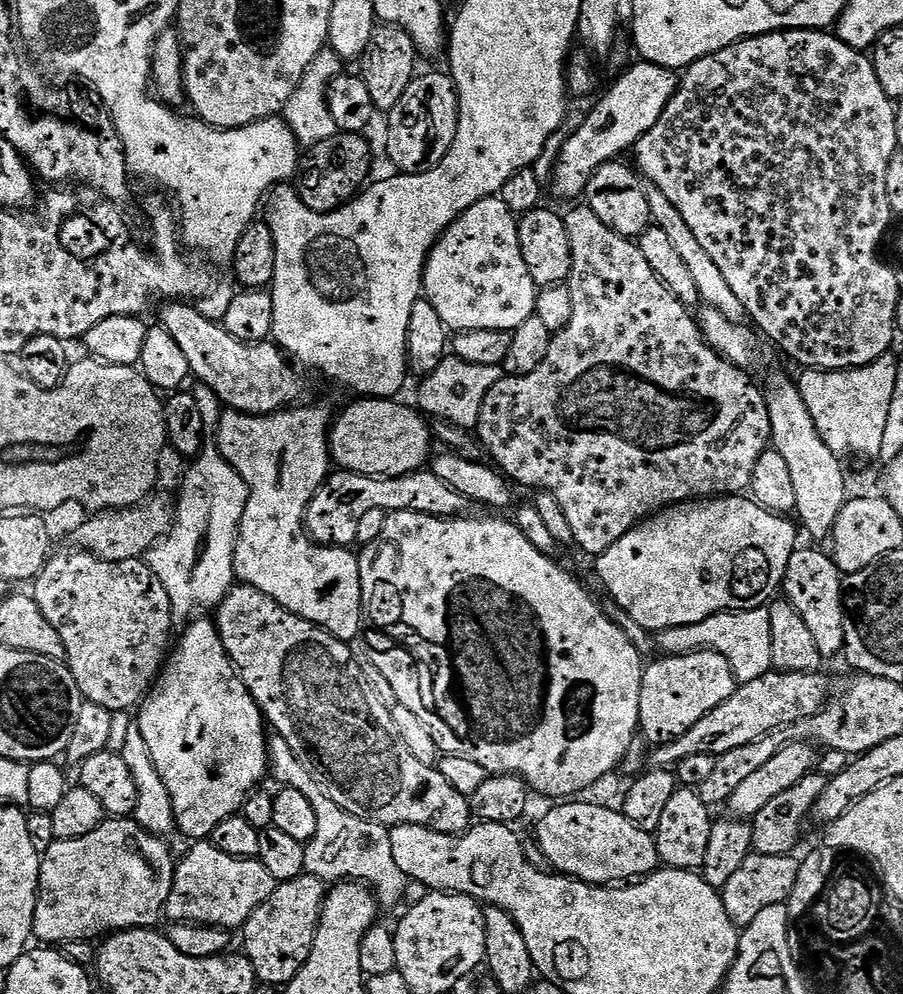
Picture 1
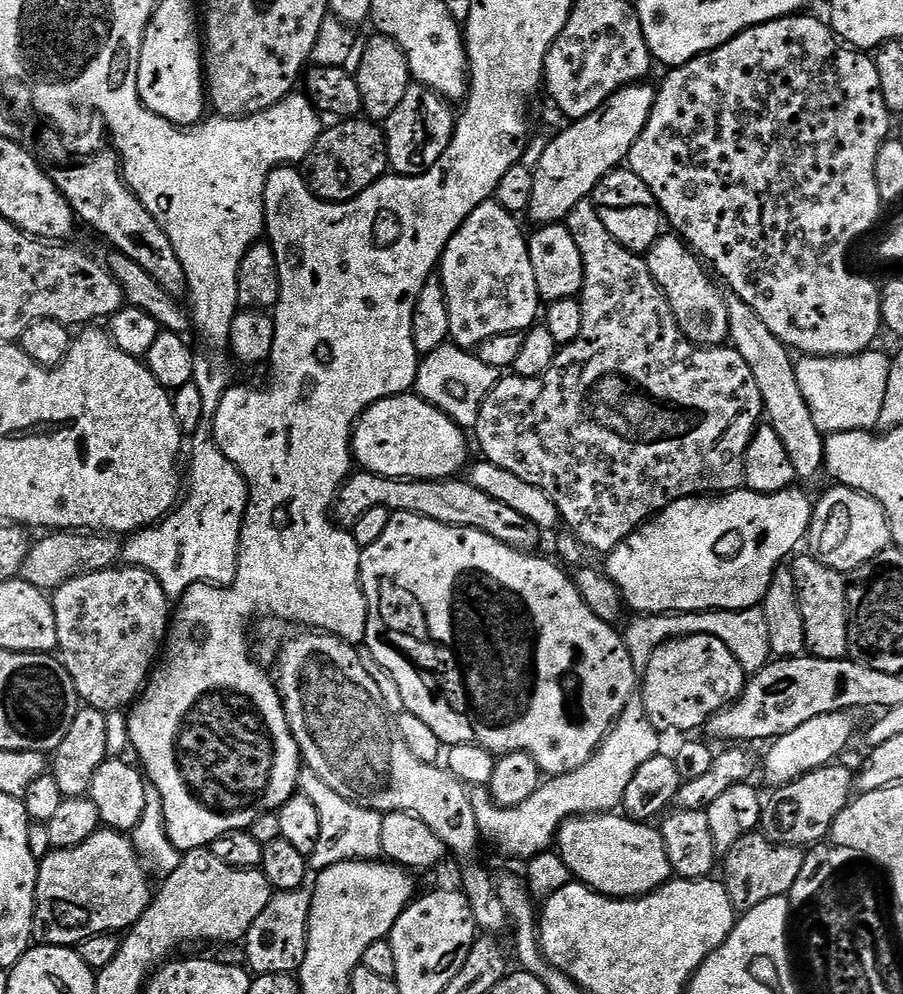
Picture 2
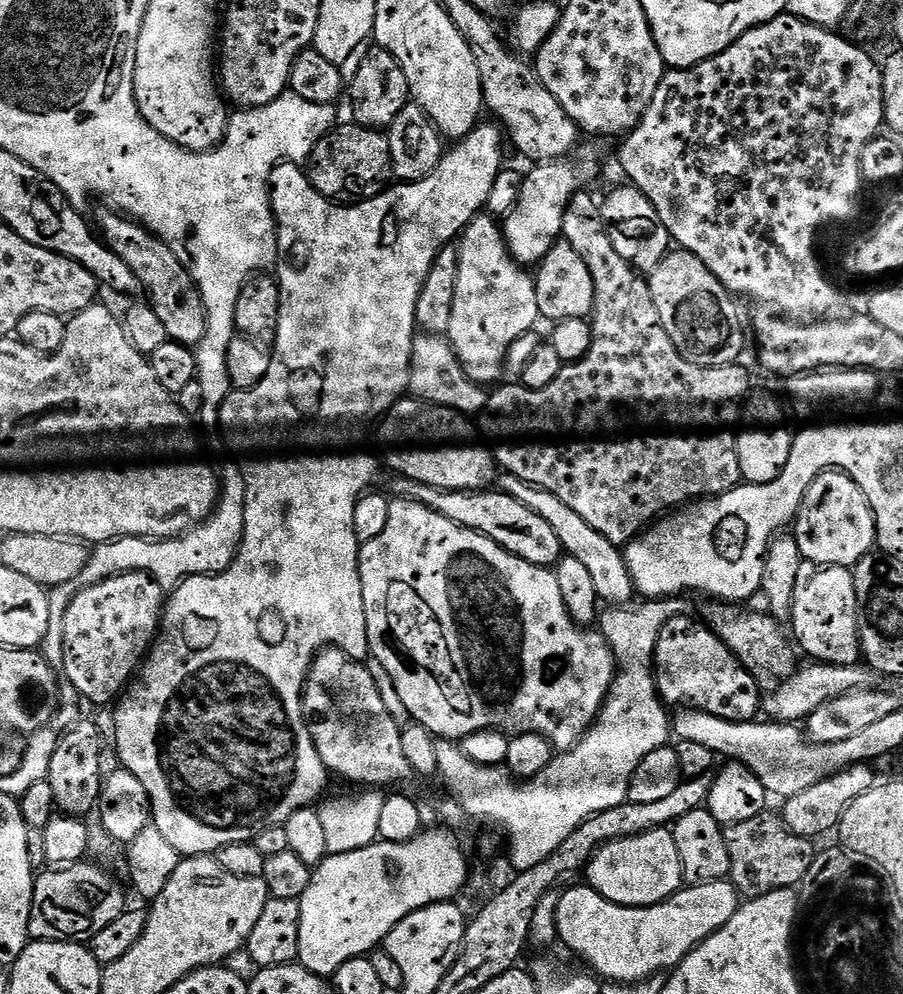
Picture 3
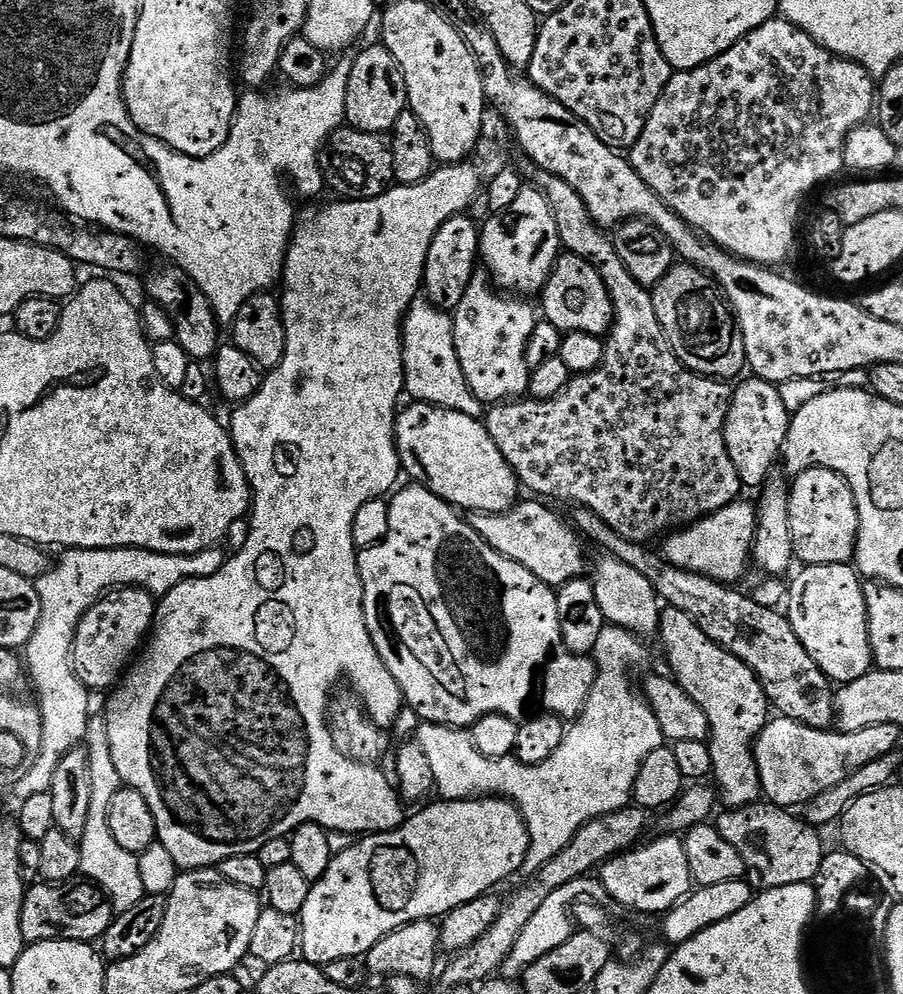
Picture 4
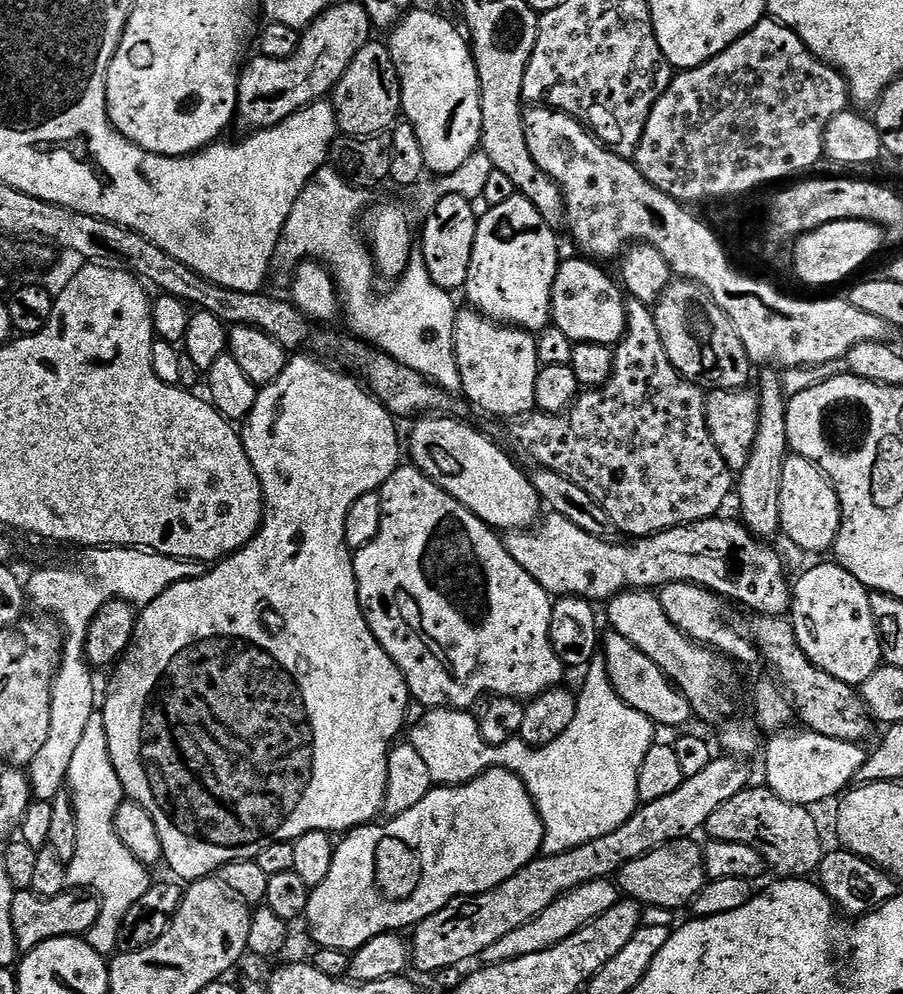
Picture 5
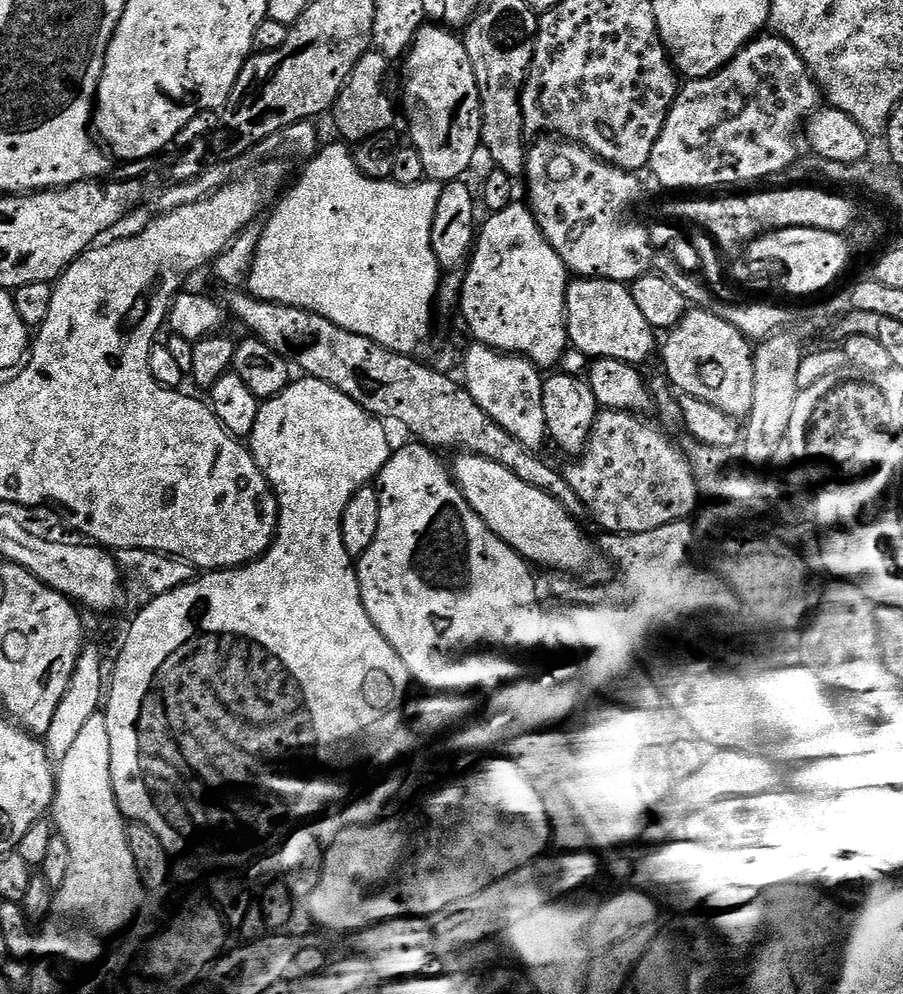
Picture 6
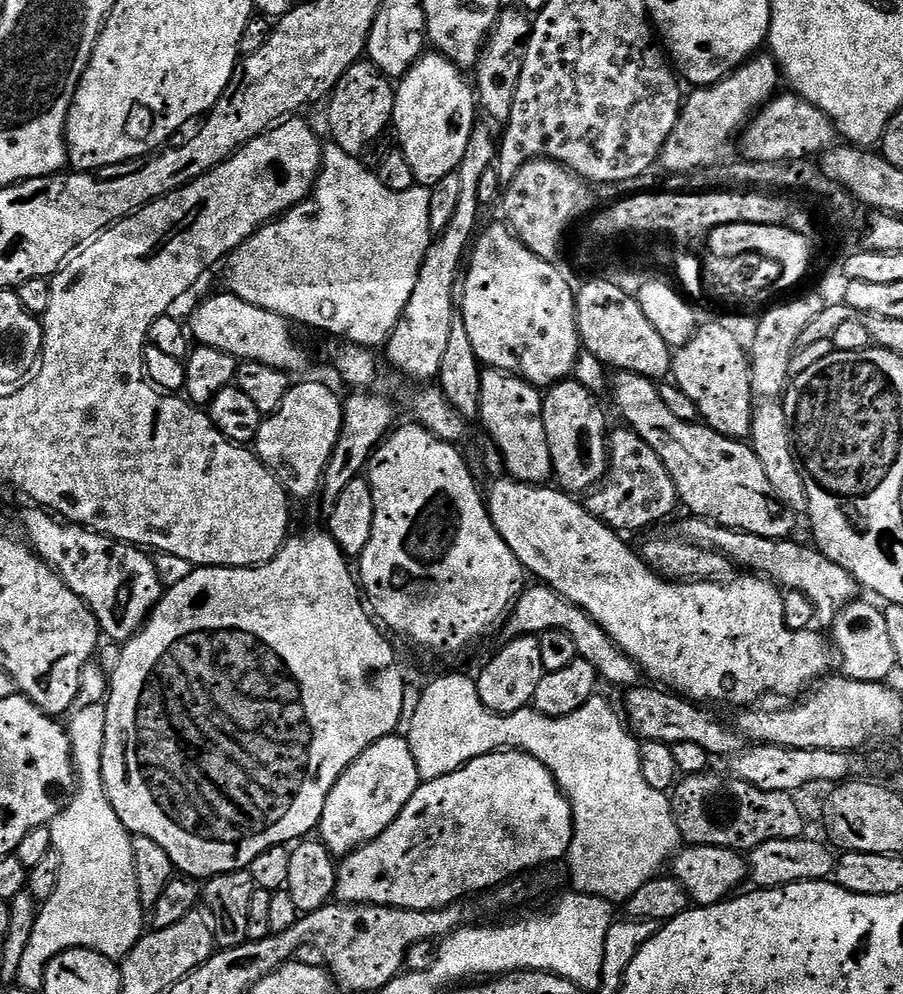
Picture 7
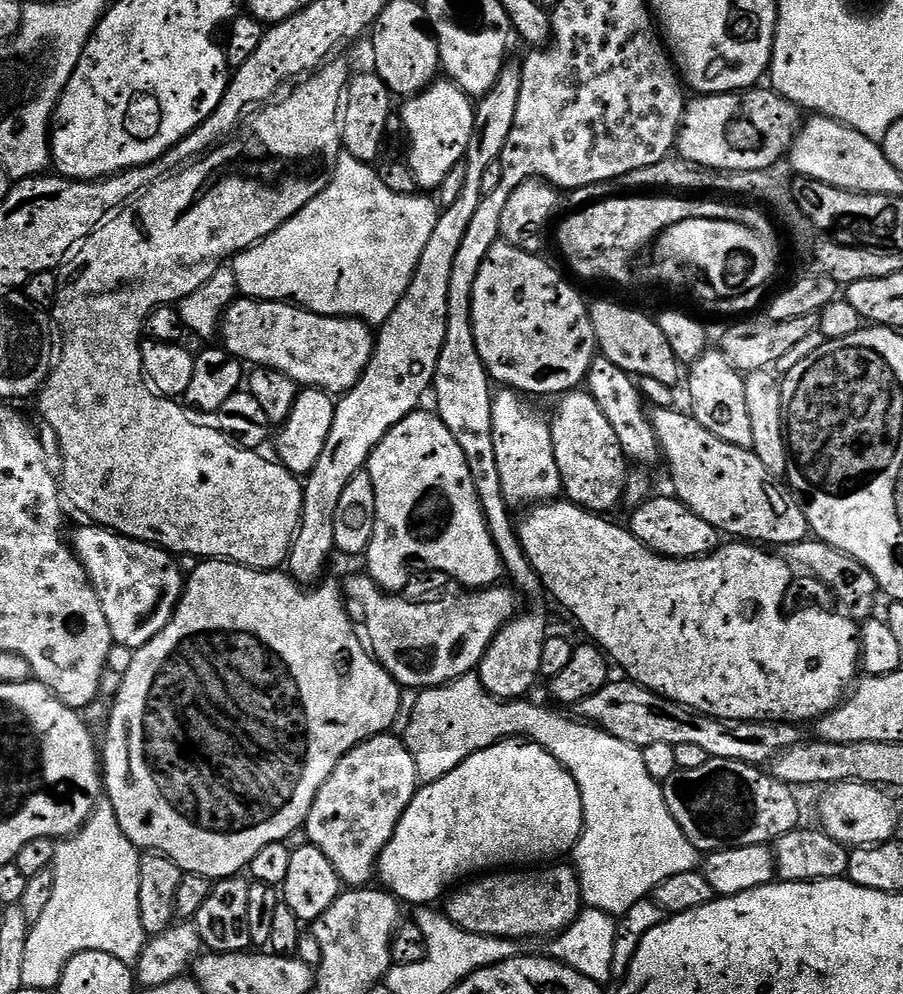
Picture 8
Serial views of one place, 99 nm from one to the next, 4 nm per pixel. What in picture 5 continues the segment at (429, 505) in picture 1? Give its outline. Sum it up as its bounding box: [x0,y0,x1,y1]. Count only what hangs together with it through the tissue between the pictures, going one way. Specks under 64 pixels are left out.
[503,511,792,616]

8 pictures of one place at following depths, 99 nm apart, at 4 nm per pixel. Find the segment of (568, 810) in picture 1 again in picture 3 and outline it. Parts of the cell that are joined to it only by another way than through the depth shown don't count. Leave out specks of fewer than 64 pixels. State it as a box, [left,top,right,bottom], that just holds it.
[586,828,685,908]

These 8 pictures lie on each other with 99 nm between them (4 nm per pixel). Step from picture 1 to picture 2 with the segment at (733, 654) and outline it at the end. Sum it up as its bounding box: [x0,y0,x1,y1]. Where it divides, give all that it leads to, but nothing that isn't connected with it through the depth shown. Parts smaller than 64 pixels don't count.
[623,607,772,674]

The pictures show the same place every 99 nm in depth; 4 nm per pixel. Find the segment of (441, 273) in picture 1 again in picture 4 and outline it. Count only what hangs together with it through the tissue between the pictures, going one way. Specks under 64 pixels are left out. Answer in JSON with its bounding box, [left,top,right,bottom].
[451,274,538,406]

